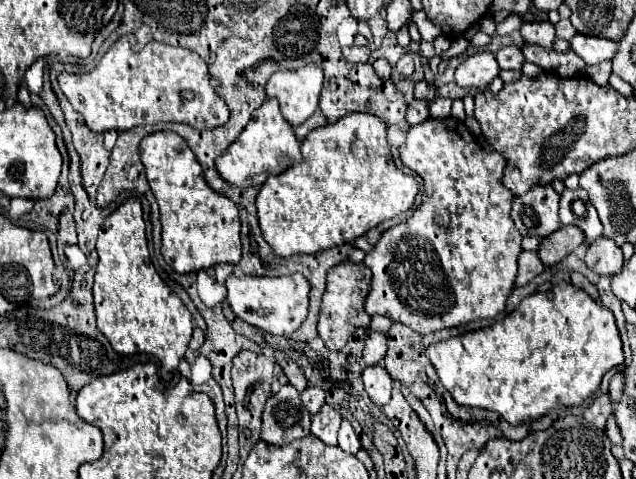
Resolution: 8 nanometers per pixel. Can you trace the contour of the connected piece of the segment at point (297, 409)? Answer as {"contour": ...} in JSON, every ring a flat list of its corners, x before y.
{"contour":[[284,385,266,401,260,439,270,445,284,445,306,435,310,435,310,413,304,409,300,393,292,385]]}

